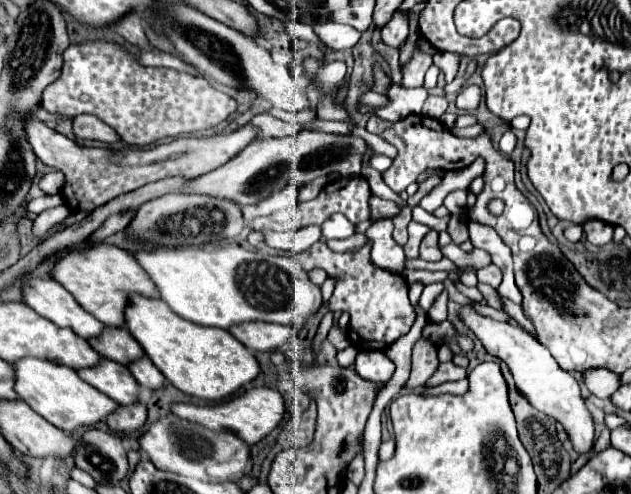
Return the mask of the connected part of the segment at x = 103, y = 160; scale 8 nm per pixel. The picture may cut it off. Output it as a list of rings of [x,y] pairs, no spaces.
[[[27,113],[23,117],[23,127],[27,133],[27,141],[31,143],[35,155],[65,173],[65,185],[61,189],[61,195],[65,199],[65,205],[73,211],[73,185],[75,185],[75,201],[77,207],[85,213],[91,213],[93,209],[105,205],[107,201],[129,193],[137,187],[143,187],[145,183],[159,181],[165,177],[183,177],[183,179],[193,179],[199,175],[205,175],[221,165],[225,165],[229,159],[233,159],[247,143],[251,143],[257,135],[259,129],[251,123],[223,135],[213,135],[213,137],[181,137],[175,139],[173,143],[167,145],[157,145],[149,151],[133,151],[133,149],[123,149],[123,151],[107,151],[107,149],[91,149],[91,147],[81,147],[75,141],[67,139],[65,135],[57,133],[55,129],[49,129],[35,113]]]

